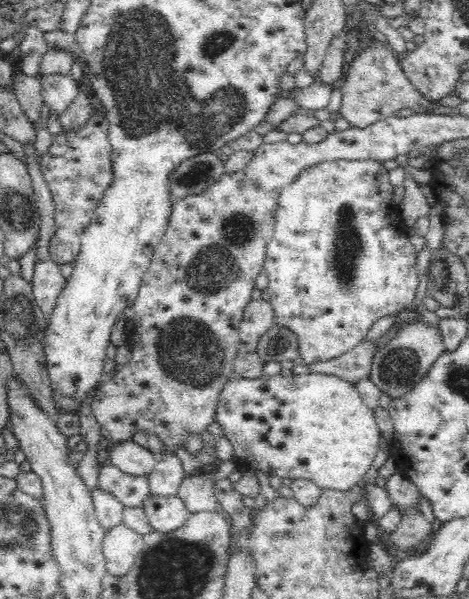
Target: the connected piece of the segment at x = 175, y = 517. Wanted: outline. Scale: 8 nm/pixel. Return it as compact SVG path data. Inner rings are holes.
M150 494L143 500L142 507L152 529L164 533L181 528L191 515L178 494L168 497Z

